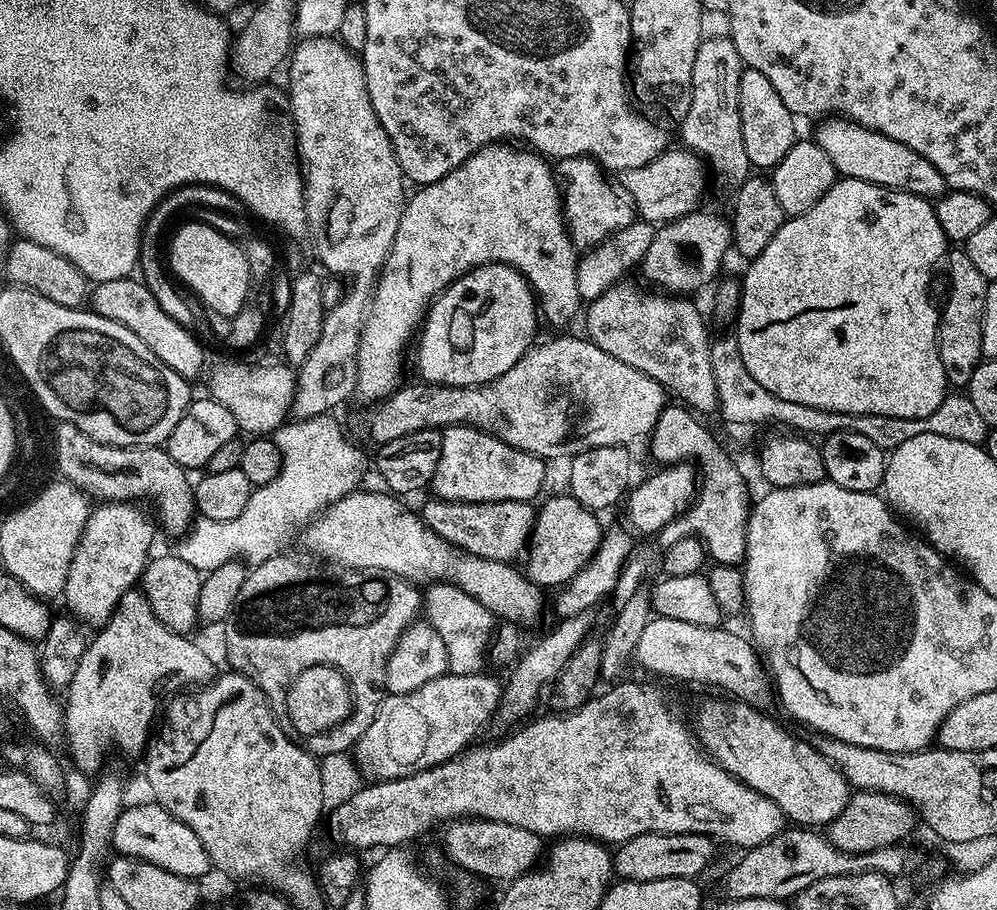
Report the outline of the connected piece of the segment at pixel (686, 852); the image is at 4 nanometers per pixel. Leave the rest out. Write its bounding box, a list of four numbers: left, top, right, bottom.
[612,832,717,882]

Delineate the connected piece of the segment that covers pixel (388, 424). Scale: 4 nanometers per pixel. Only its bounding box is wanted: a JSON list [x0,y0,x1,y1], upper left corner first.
[364,334,666,462]

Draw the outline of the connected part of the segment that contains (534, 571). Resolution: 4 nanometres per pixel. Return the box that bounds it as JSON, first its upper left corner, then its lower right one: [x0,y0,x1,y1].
[522,494,602,590]

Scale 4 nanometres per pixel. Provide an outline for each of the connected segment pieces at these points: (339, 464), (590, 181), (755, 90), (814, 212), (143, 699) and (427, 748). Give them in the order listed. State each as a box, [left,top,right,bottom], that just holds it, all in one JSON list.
[[174,414,370,574],[554,156,638,250],[738,67,797,170],[734,178,950,420],[63,590,218,773],[354,671,501,781]]

